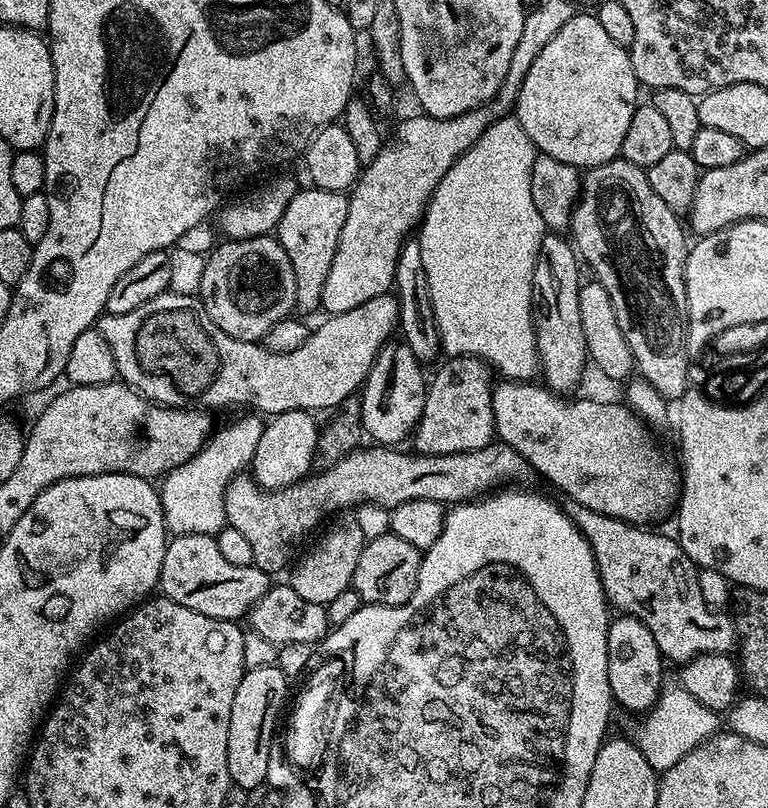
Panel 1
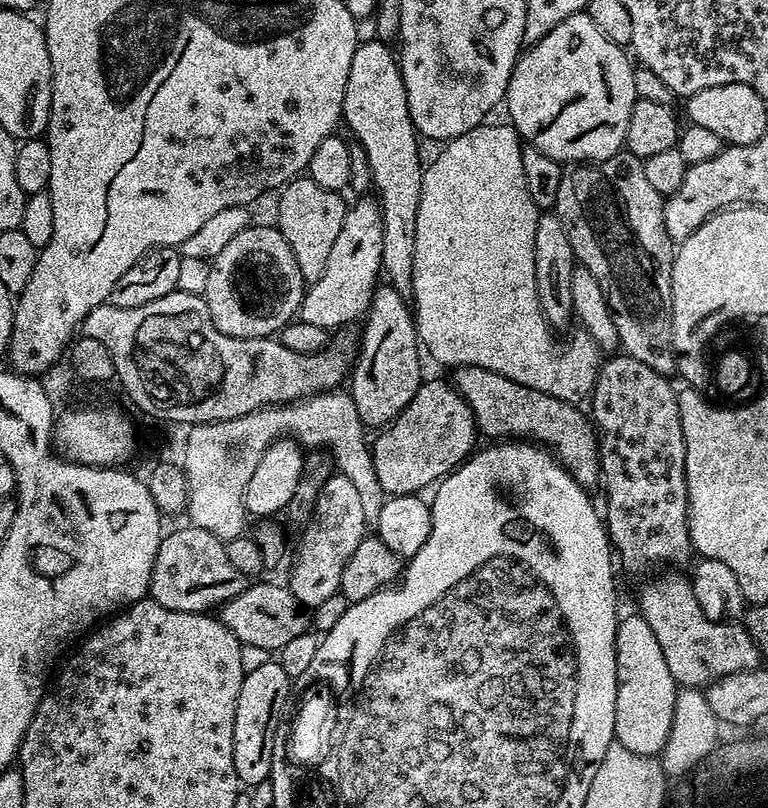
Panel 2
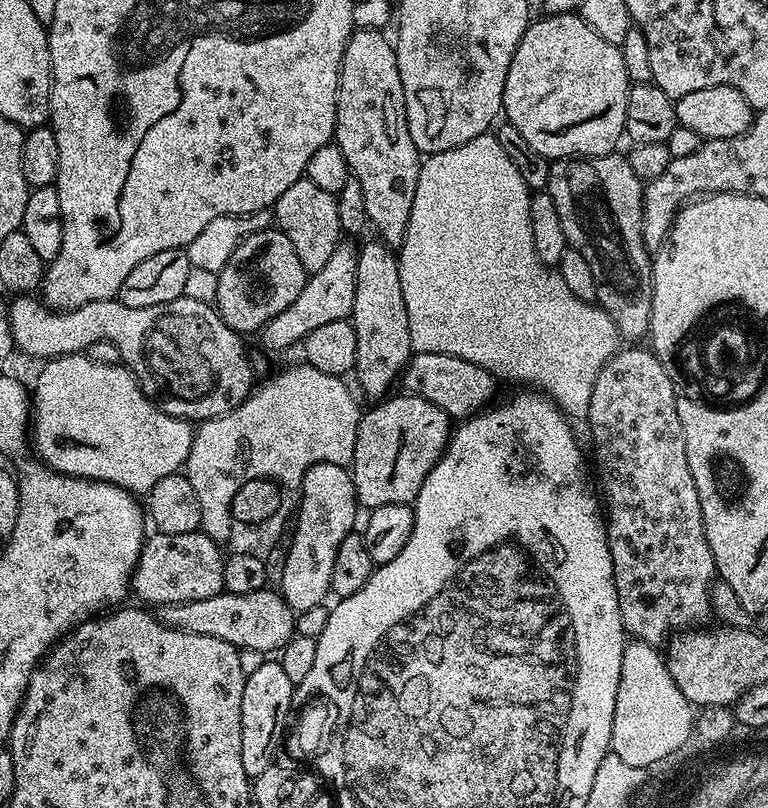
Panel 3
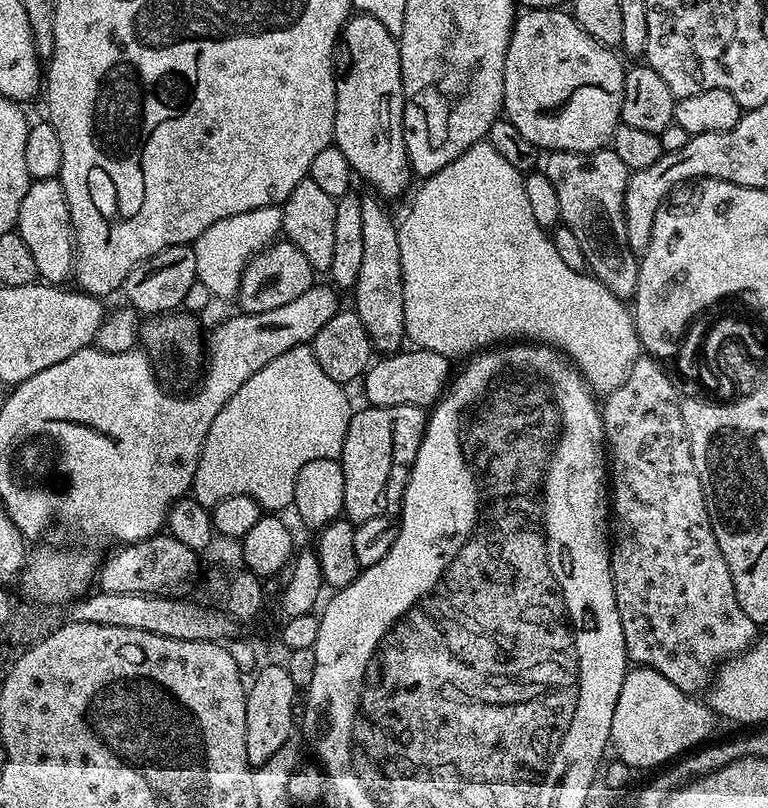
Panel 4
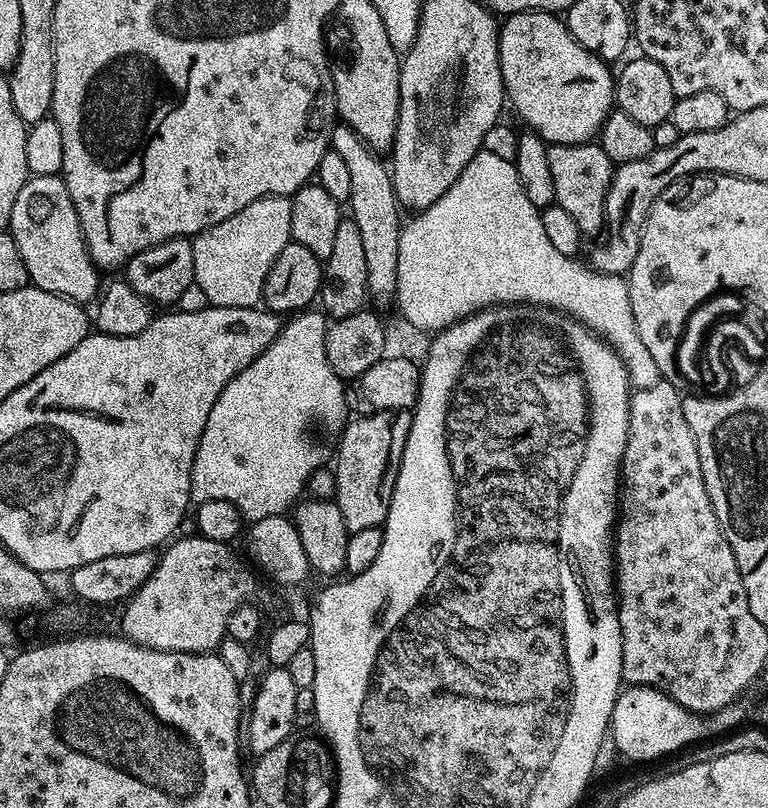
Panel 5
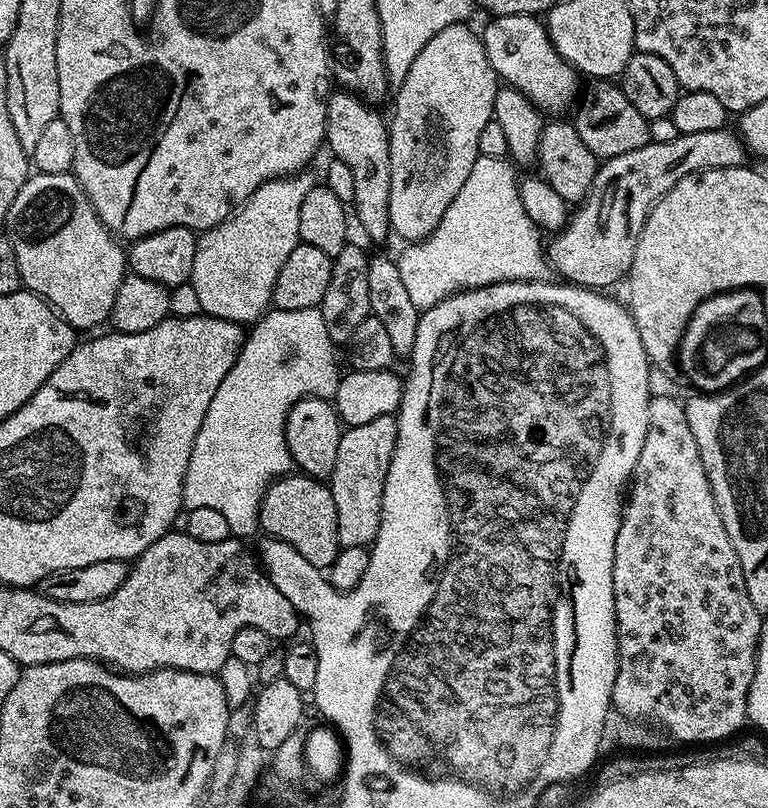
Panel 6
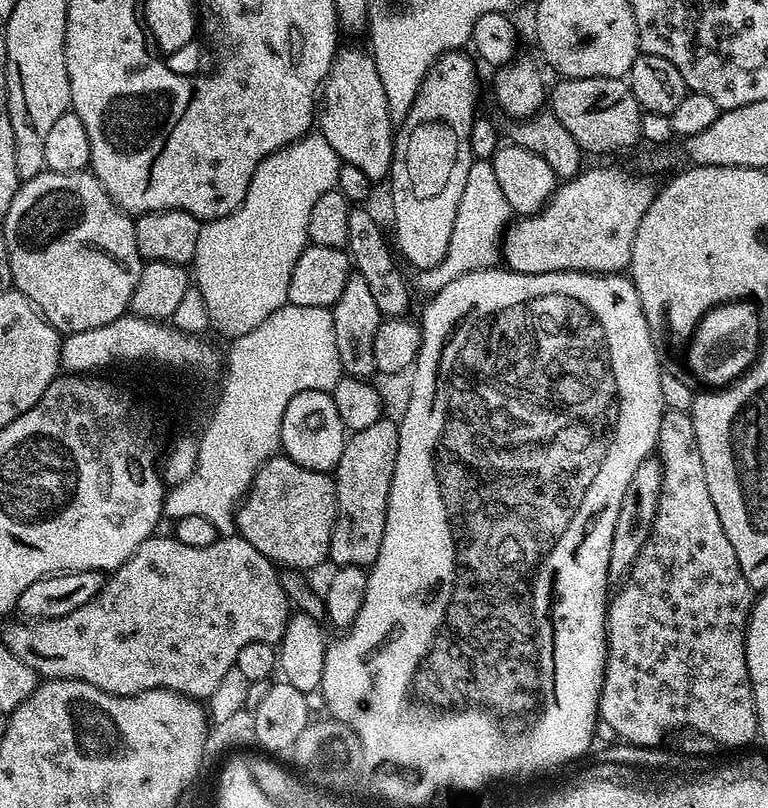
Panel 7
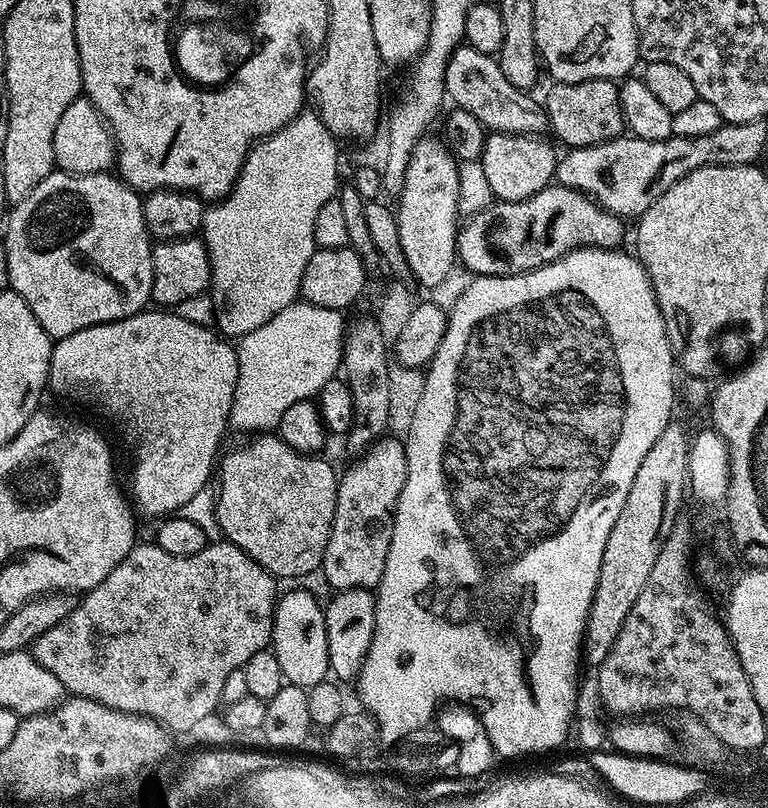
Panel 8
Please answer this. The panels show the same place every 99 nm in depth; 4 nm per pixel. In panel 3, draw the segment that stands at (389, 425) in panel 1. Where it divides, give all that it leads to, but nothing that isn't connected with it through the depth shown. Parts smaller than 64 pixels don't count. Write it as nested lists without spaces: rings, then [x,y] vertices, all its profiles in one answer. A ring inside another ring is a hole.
[[[371,238],[364,245],[359,245],[356,254],[356,289],[354,290],[354,306],[352,307],[352,315],[350,317],[352,325],[354,326],[354,334],[358,338],[358,354],[356,355],[356,366],[354,369],[354,377],[360,383],[360,388],[368,396],[376,396],[372,398],[384,398],[393,391],[392,383],[399,381],[404,374],[404,367],[408,365],[409,360],[412,359],[414,353],[412,350],[412,343],[410,342],[410,322],[406,318],[406,302],[402,298],[402,278],[400,277],[400,262],[397,253],[393,251],[389,245],[385,244],[379,238]]]

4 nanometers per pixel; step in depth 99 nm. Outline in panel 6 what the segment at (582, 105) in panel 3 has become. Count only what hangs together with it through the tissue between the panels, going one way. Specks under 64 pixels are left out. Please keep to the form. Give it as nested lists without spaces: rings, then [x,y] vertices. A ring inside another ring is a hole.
[[[492,16],[489,21],[482,39],[497,77],[507,87],[525,92],[541,113],[564,114],[568,107],[569,111],[577,103],[581,77],[554,50],[545,21],[536,16]]]

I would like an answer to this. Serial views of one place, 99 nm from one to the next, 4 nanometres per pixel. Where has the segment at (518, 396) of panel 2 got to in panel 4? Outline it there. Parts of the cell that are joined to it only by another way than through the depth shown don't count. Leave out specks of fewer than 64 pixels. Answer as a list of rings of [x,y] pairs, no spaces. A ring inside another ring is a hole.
[[[413,347],[412,352],[397,350],[384,354],[369,367],[362,377],[364,396],[373,408],[386,406],[402,406],[413,404],[425,410],[431,409],[436,401],[444,395],[453,375],[453,361],[442,354],[434,354],[434,350]]]

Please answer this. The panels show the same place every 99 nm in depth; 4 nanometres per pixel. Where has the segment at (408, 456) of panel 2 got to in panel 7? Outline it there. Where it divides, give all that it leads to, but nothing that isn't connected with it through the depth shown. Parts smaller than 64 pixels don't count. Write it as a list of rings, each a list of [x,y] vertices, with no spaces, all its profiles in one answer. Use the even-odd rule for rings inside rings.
[[[382,418],[366,430],[351,433],[342,450],[341,460],[334,469],[336,482],[336,521],[330,534],[328,560],[336,566],[358,566],[368,568],[378,558],[382,546],[382,534],[386,534],[386,510],[390,498],[390,486],[394,478],[394,462],[398,458],[398,438],[400,430],[395,419]]]

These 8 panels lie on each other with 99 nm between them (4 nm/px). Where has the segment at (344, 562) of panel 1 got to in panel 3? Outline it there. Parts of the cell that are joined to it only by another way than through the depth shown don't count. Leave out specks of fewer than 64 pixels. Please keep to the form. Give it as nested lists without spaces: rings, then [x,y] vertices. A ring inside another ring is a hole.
[[[316,463],[308,468],[306,474],[303,475],[299,491],[300,504],[294,517],[292,542],[280,586],[280,593],[284,597],[284,601],[295,612],[310,609],[312,606],[321,604],[326,600],[331,591],[330,577],[334,570],[334,559],[337,557],[338,546],[355,529],[353,526],[356,522],[356,514],[360,512],[351,471],[345,465]]]

